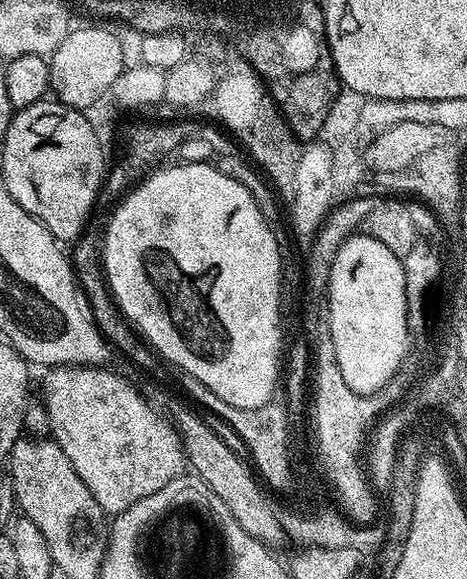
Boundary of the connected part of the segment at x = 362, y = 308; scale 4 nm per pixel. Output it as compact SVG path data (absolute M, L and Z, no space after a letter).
M348 235L334 255L326 288L326 316L332 352L336 354L336 366L342 371L342 379L346 379L346 387L350 387L355 393L370 393L386 385L389 376L399 369L402 325L406 322L409 310L405 303L407 295L403 260L397 258L390 247L386 247L386 244L373 235L354 236L358 235Z

